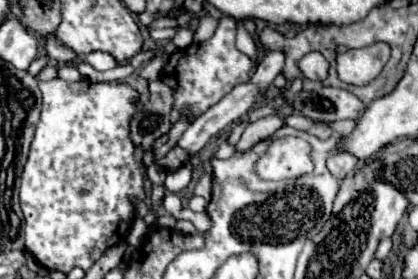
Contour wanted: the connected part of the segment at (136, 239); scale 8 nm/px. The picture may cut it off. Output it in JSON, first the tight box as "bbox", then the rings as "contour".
{"bbox":[128,218,148,248],"contour":[[[136,218],[132,222],[132,226],[130,226],[130,232],[128,232],[128,244],[132,244],[132,246],[138,248],[146,240],[146,234],[148,234],[148,226],[144,224],[144,220]]]}

